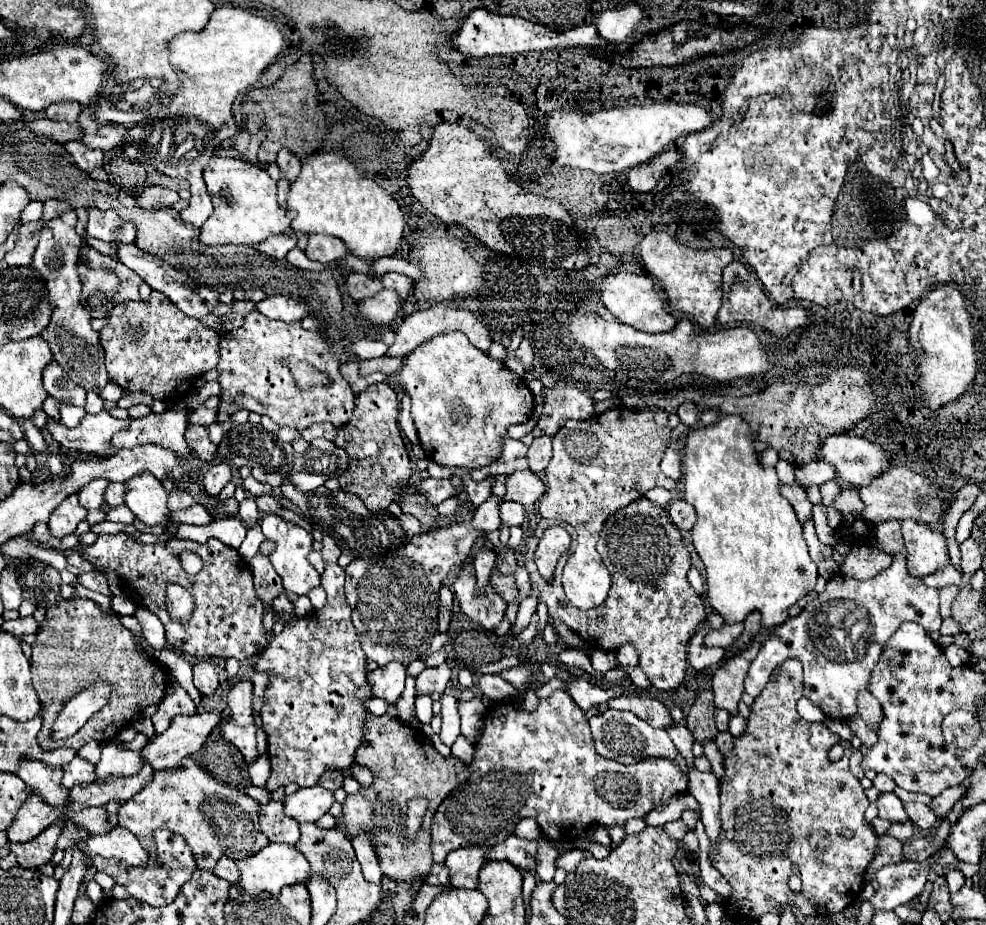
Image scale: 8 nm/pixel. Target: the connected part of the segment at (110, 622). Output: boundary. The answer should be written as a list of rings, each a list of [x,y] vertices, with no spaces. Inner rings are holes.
[[[82,597],[74,601],[62,599],[60,607],[52,607],[52,611],[46,611],[46,621],[36,635],[38,639],[32,645],[30,663],[32,685],[42,705],[40,715],[44,723],[38,733],[38,743],[44,751],[58,749],[62,745],[78,751],[88,741],[108,743],[122,731],[124,725],[136,719],[136,715],[142,709],[146,709],[150,703],[158,705],[162,701],[166,691],[164,669],[136,649],[132,633],[126,627],[122,627],[120,619],[114,613],[100,611],[94,601]],[[98,681],[110,685],[112,689],[106,707],[92,715],[84,723],[84,727],[80,727],[80,731],[70,739],[54,741],[50,737],[52,723],[56,721],[62,705]]]

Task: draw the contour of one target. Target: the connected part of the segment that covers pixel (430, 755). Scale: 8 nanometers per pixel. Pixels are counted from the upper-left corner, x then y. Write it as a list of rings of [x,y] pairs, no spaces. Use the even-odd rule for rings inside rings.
[[[366,713],[364,743],[356,751],[356,763],[366,765],[374,773],[374,783],[370,787],[360,787],[358,793],[346,797],[346,801],[342,803],[342,817],[336,819],[334,829],[342,831],[348,839],[358,833],[366,833],[372,841],[372,847],[376,849],[382,873],[388,875],[382,877],[382,891],[398,891],[398,887],[404,891],[406,879],[418,879],[434,865],[430,851],[430,819],[444,797],[458,783],[470,777],[470,767],[454,755],[442,757],[432,747],[422,729],[414,729],[390,715],[376,717],[372,713]],[[415,797],[426,797],[428,809],[416,839],[408,841],[402,837],[401,824],[392,821],[392,807],[396,807],[396,815],[406,815],[407,804]]]

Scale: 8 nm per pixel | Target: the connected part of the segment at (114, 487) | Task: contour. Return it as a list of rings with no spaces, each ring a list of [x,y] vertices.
[[[108,483],[106,491],[104,491],[104,503],[108,507],[118,507],[124,501],[124,483]]]

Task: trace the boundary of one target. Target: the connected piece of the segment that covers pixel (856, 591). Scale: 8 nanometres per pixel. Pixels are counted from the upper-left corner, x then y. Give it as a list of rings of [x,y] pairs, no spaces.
[[[896,553],[888,569],[868,581],[856,581],[846,575],[834,575],[826,591],[812,599],[798,617],[778,625],[760,647],[750,665],[744,689],[756,697],[768,683],[768,671],[784,659],[800,659],[804,665],[804,697],[832,719],[850,719],[858,713],[856,693],[868,685],[868,675],[878,663],[884,643],[904,621],[920,623],[926,631],[940,629],[938,589],[926,587],[906,571],[904,553]]]

